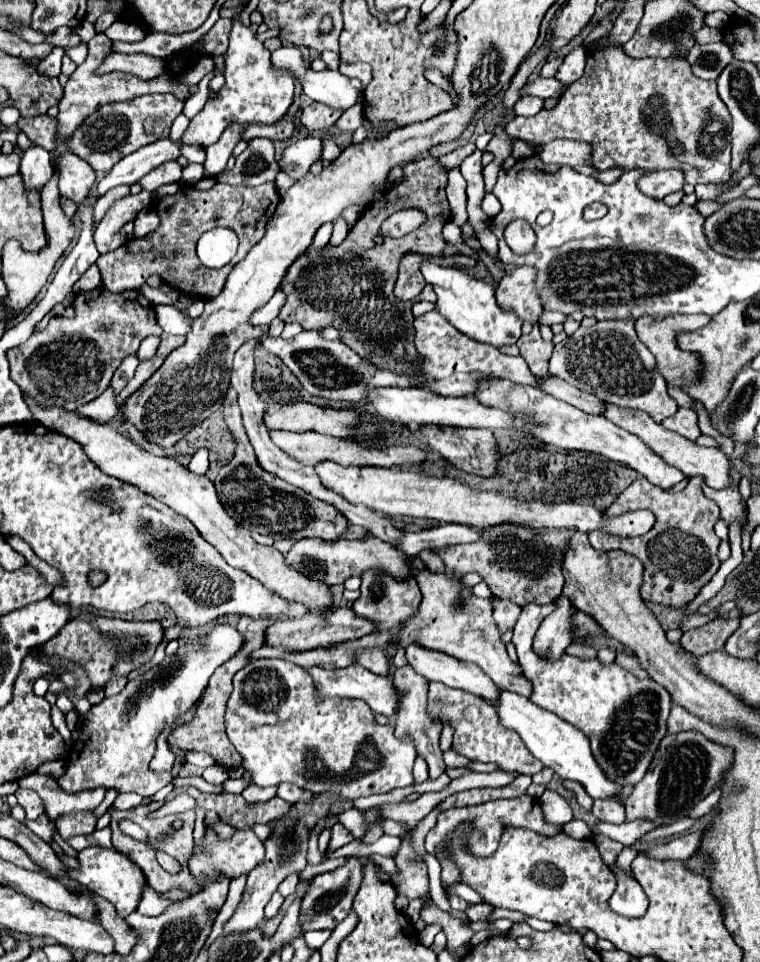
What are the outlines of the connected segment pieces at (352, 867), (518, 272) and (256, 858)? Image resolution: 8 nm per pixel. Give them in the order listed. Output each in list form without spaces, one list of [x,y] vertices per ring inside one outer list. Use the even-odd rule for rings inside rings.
[[[351,857],[345,865],[337,867],[335,871],[313,877],[313,883],[309,885],[309,891],[307,891],[307,895],[303,899],[303,907],[301,907],[303,929],[307,929],[307,931],[335,929],[335,925],[347,917],[347,913],[351,911],[353,899],[357,895],[357,889],[361,885],[361,865],[363,865],[361,857]]]
[[[529,265],[515,267],[497,285],[497,301],[503,309],[515,311],[521,321],[539,321],[543,311],[535,287],[537,271]]]
[[[205,829],[203,845],[199,847],[195,843],[195,849],[189,857],[189,871],[193,871],[193,877],[197,879],[199,887],[205,889],[207,883],[213,883],[221,877],[237,879],[241,875],[249,875],[263,859],[265,859],[265,847],[253,831],[235,831],[229,839],[221,839],[213,829]]]

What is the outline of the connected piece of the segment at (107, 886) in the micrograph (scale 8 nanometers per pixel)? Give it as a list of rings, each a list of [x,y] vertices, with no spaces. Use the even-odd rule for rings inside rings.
[[[87,847],[87,849],[79,851],[77,861],[79,861],[79,869],[69,869],[67,867],[69,879],[77,881],[79,885],[93,891],[95,895],[105,897],[107,901],[111,901],[121,917],[127,917],[129,913],[133,913],[137,909],[137,905],[141,901],[141,893],[147,887],[147,879],[143,875],[143,871],[139,869],[139,865],[135,865],[133,859],[119,853],[117,849]]]

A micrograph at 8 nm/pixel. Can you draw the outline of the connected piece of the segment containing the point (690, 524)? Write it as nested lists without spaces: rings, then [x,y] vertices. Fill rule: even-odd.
[[[639,477],[617,497],[617,501],[607,509],[607,515],[615,517],[625,511],[649,509],[657,517],[653,529],[633,539],[619,539],[613,535],[605,535],[601,531],[589,533],[589,541],[595,549],[619,549],[637,557],[643,563],[643,583],[639,587],[643,601],[651,601],[663,607],[683,607],[691,603],[701,591],[701,587],[705,587],[717,573],[721,561],[717,557],[719,537],[715,535],[713,525],[719,519],[719,507],[715,501],[703,495],[701,485],[701,477],[691,477],[683,491],[669,493],[651,485],[645,477]]]

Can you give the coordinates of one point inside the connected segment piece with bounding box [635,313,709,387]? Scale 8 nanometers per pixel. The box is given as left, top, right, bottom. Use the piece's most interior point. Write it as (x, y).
(678, 367)

